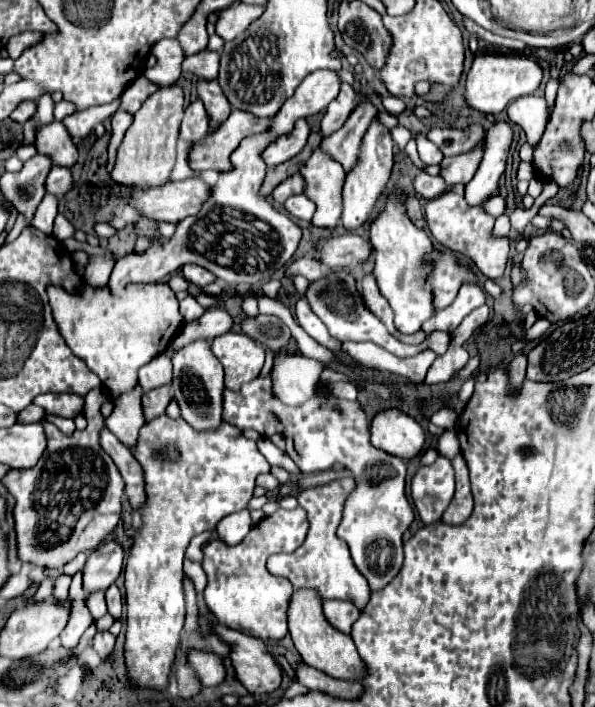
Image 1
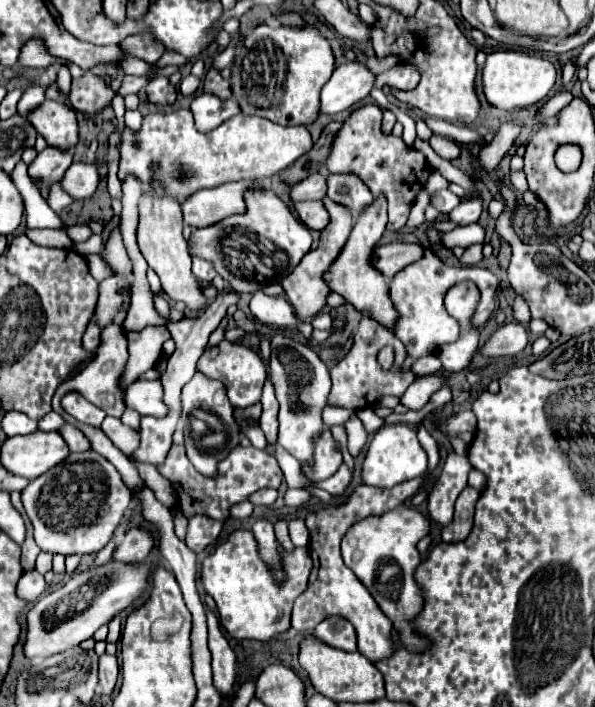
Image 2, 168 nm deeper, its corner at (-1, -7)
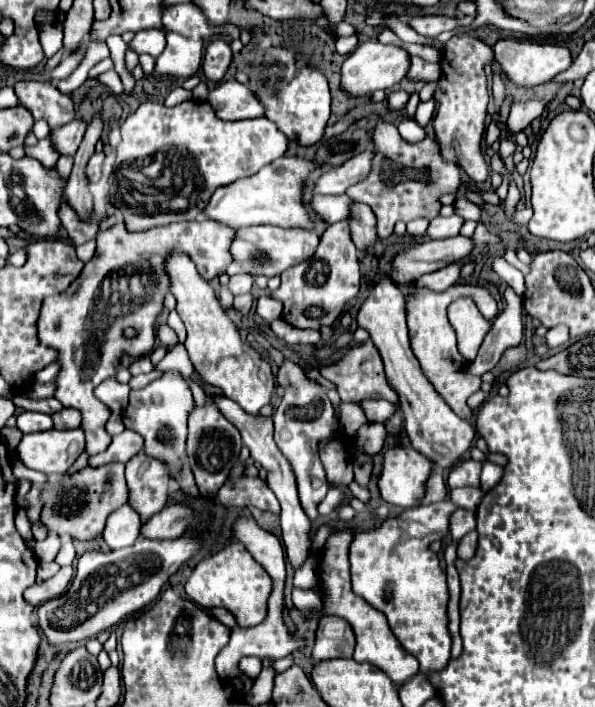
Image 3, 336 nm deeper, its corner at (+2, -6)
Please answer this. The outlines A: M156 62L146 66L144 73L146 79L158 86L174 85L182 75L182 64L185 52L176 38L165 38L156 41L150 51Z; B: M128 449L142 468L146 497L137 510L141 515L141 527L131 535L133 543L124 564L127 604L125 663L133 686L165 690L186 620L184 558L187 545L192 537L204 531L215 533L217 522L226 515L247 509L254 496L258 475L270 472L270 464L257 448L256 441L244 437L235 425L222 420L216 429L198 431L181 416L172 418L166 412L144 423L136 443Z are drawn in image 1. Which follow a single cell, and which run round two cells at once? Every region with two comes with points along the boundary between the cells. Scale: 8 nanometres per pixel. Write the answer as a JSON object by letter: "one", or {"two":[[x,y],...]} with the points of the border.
{"A":"one","B":"one"}

